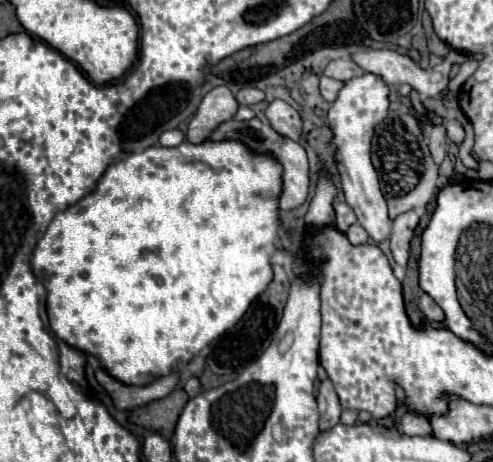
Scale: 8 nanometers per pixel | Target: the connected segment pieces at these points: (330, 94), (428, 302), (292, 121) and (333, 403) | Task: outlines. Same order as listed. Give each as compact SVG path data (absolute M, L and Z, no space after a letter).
M322 75L320 77L320 93L322 93L322 97L332 103L336 99L336 93L340 91L340 85L342 85L342 81L336 81L336 79L330 79L330 77Z
M420 293L420 309L428 317L428 321L444 321L444 311L426 293Z
M274 99L272 103L268 103L266 107L266 117L270 121L270 125L284 137L288 139L298 139L302 133L302 119L298 115L296 109L292 109L286 101Z
M324 379L320 383L320 393L318 393L318 409L320 409L320 431L330 431L334 425L340 421L340 401L336 397L336 391L332 389L332 383Z

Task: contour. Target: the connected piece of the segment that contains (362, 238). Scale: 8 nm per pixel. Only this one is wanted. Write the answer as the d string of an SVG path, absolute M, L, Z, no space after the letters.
M360 223L350 225L348 231L346 231L346 235L348 235L348 239L350 239L354 245L360 245L360 243L366 243L366 241L368 241L368 233L366 233L366 229L364 229Z

